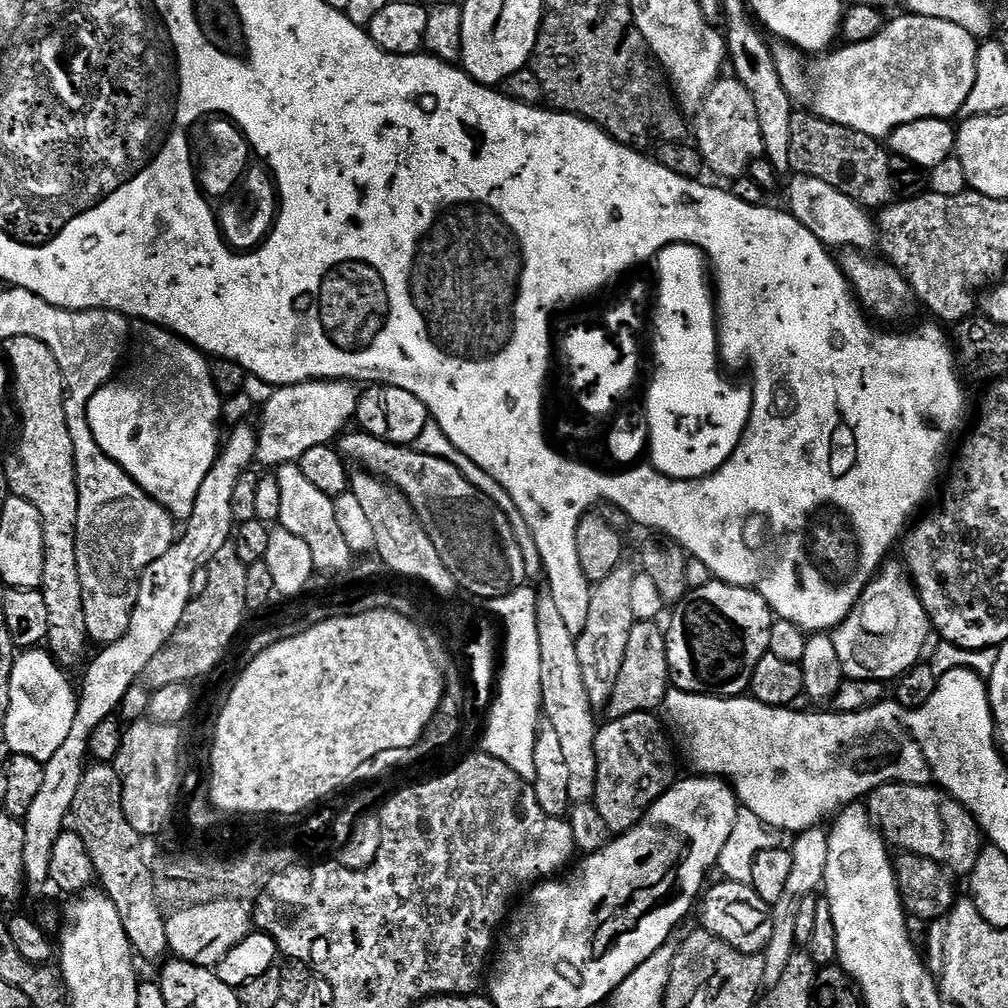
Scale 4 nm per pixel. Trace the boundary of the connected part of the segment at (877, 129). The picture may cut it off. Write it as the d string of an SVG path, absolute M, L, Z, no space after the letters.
M905 13L892 21L887 21L884 28L867 42L843 45L839 48L833 49L823 56L815 57L814 60L807 64L806 68L802 65L804 59L803 53L792 45L780 42L773 47L775 54L775 65L778 66L779 77L782 78L783 85L788 93L794 98L800 96L808 96L814 91L812 98L811 109L817 116L826 121L832 121L836 125L846 126L852 130L857 130L859 133L864 133L868 137L874 137L879 140L887 139L895 129L900 128L902 125L909 124L910 122L926 120L926 119L951 119L952 115L959 115L963 111L963 106L966 98L970 96L970 92L974 88L974 80L977 78L977 50L979 48L979 41L968 30L957 26L954 22L946 22L945 19L930 18L924 15L914 15L912 13Z

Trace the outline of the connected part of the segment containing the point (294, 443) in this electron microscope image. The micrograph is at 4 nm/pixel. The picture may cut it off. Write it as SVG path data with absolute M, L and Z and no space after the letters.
M307 380L277 387L273 392L258 423L255 457L271 466L299 462L313 446L332 444L349 427L347 424L353 423L360 401L357 385L350 380Z

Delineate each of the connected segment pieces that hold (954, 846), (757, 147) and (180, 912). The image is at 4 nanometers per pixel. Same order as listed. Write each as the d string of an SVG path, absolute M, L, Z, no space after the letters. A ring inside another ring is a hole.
M883 784L867 797L866 807L873 824L880 829L881 836L893 849L900 848L896 850L928 858L953 873L971 874L974 870L982 847L980 826L954 797L939 787Z
M721 78L716 81L710 94L706 94L706 102L702 102L700 109L694 113L694 136L695 132L696 149L702 154L709 173L717 172L720 176L728 176L727 178L743 176L755 160L763 157L764 147L762 130L758 127L758 109L754 107L754 98L750 98L750 90L746 90L746 86L742 86L742 82L736 79Z
M215 900L198 906L180 906L175 909L173 916L165 919L168 952L177 960L185 960L203 968L215 969L226 954L238 942L242 942L248 933L253 931L254 920L243 903L239 900Z

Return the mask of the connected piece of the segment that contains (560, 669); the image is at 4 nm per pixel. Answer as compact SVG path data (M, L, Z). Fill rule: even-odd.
M541 595L536 602L538 620L538 650L542 650L542 690L540 702L543 719L558 734L562 755L566 761L568 798L572 802L588 802L596 794L596 729L594 710L588 701L586 686L582 686L582 670L578 667L576 637L566 630L566 621L558 614L554 598Z

